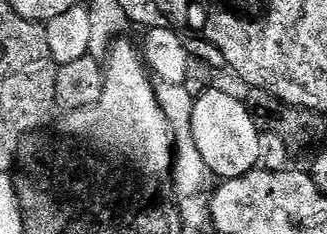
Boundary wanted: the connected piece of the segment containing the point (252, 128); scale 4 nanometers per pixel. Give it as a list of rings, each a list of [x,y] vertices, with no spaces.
[[[215,87],[194,99],[192,107],[192,136],[196,139],[196,148],[204,155],[204,163],[211,174],[218,179],[231,181],[259,168],[262,157],[263,134],[252,115],[246,110],[245,100],[225,93],[221,87]]]

